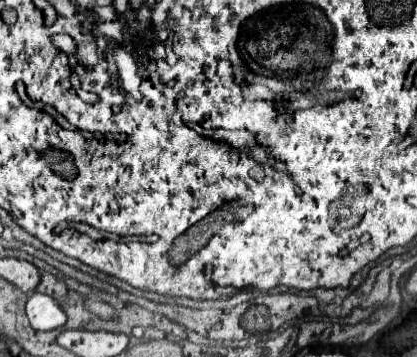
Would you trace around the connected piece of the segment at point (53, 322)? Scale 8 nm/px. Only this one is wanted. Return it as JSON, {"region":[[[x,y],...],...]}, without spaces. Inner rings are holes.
{"region":[[[37,291],[27,301],[27,319],[35,331],[53,331],[63,327],[67,321],[59,303],[53,297]]]}

